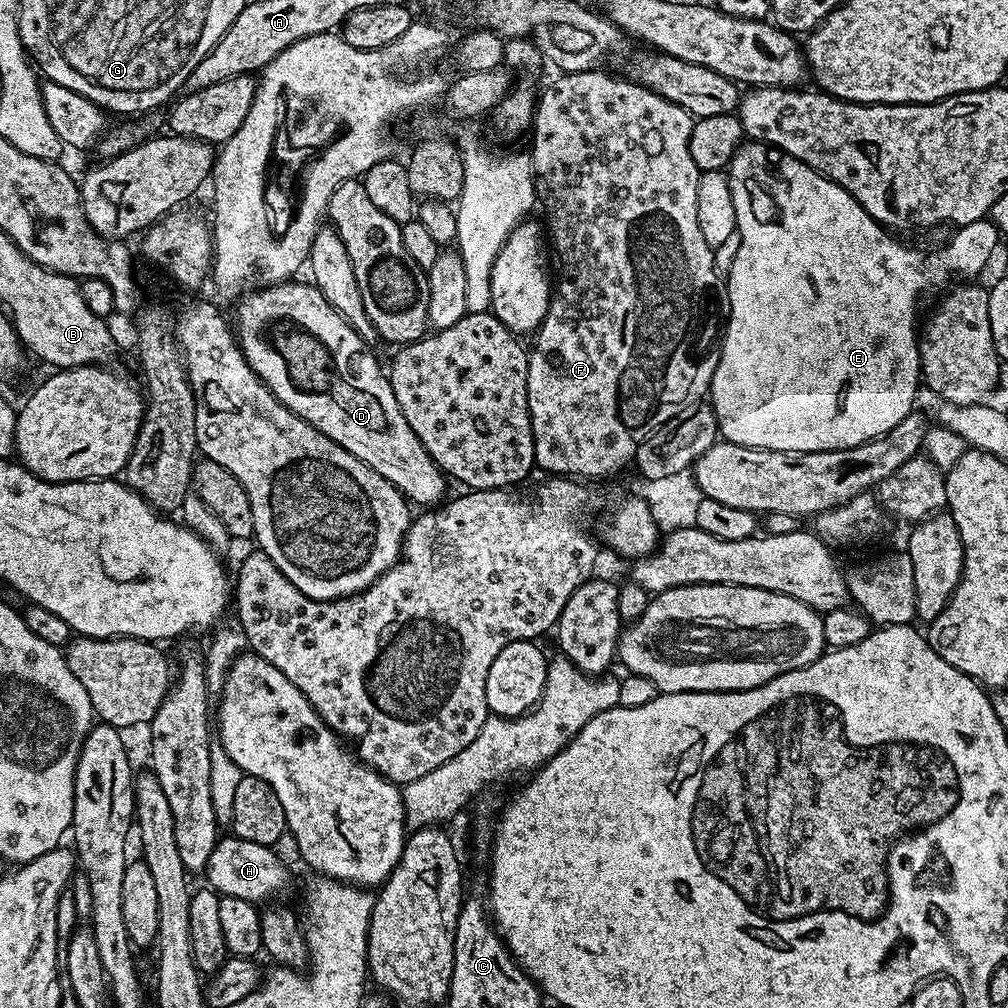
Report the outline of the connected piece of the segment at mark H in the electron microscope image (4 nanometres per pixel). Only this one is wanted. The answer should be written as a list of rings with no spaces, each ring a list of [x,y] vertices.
[[[231,834],[225,836],[225,840],[224,837],[217,839],[208,859],[206,884],[213,892],[230,898],[246,898],[252,904],[259,905],[260,900],[271,901],[275,897],[272,896],[275,892],[280,892],[287,886],[288,868],[276,857],[275,847],[258,842],[246,842]]]

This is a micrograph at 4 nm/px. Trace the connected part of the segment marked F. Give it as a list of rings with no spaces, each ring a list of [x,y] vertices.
[[[604,71],[557,75],[557,80],[544,93],[539,93],[530,127],[530,159],[536,198],[539,207],[544,207],[544,216],[548,219],[546,232],[554,253],[552,300],[548,303],[546,318],[535,333],[536,345],[528,352],[528,409],[532,419],[535,467],[556,478],[587,478],[589,481],[599,476],[608,476],[627,464],[629,467],[638,446],[651,432],[677,416],[685,415],[689,409],[701,403],[709,395],[714,370],[720,361],[720,353],[716,350],[712,350],[708,360],[700,360],[700,344],[696,341],[696,335],[700,332],[700,311],[704,303],[712,304],[719,296],[721,299],[722,276],[716,271],[714,249],[706,242],[706,238],[702,238],[702,226],[698,226],[696,203],[702,173],[694,158],[690,158],[690,134],[694,117],[682,110],[682,106],[654,94],[641,84],[635,84],[623,75],[611,76]]]

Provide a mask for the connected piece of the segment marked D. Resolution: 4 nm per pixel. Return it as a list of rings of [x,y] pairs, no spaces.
[[[285,282],[253,290],[235,305],[234,332],[249,366],[278,402],[310,422],[310,426],[326,434],[326,438],[338,442],[338,446],[354,454],[354,458],[382,474],[382,478],[390,481],[413,505],[439,505],[445,499],[446,477],[430,458],[426,446],[422,446],[418,434],[410,430],[410,422],[406,422],[398,398],[394,398],[392,381],[385,369],[384,372],[380,369],[375,354],[364,345],[365,337],[352,329],[350,322],[326,302],[315,283],[296,283]]]

